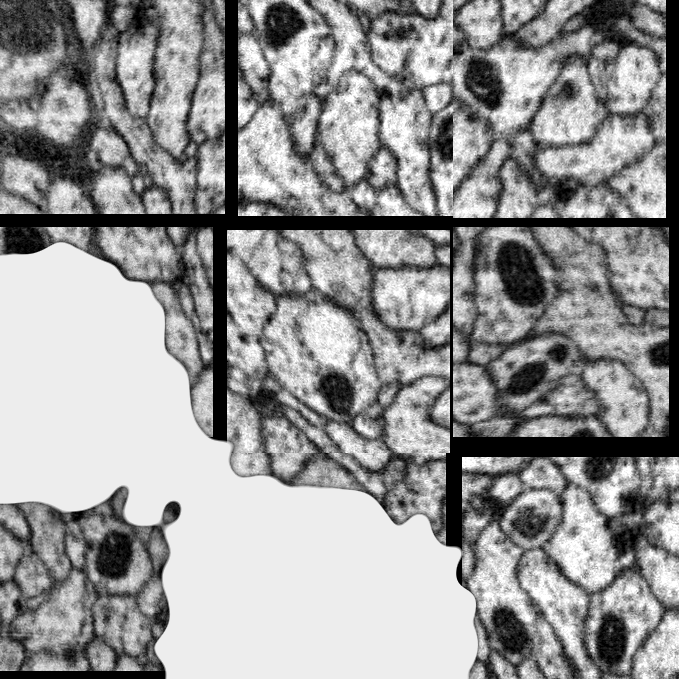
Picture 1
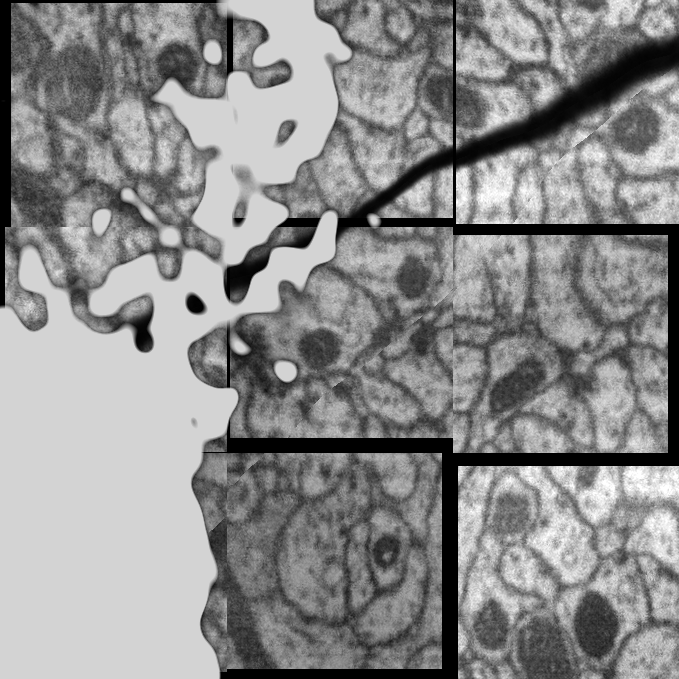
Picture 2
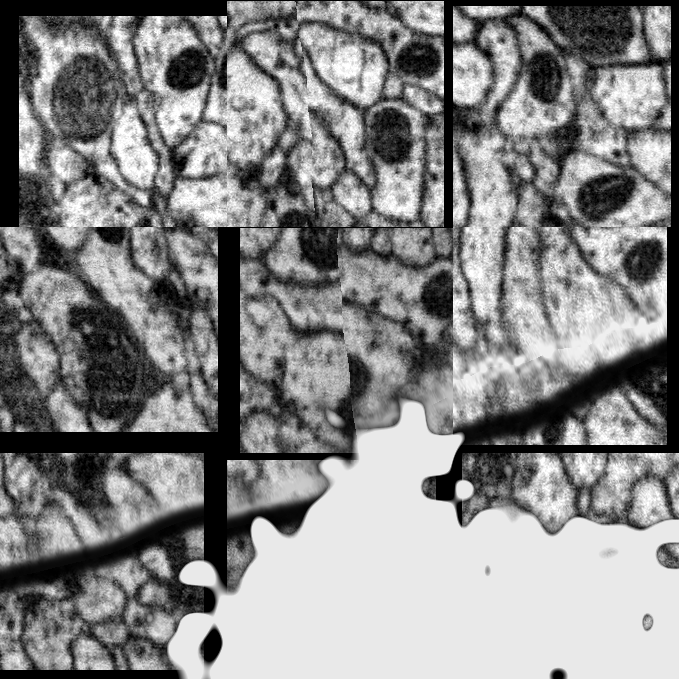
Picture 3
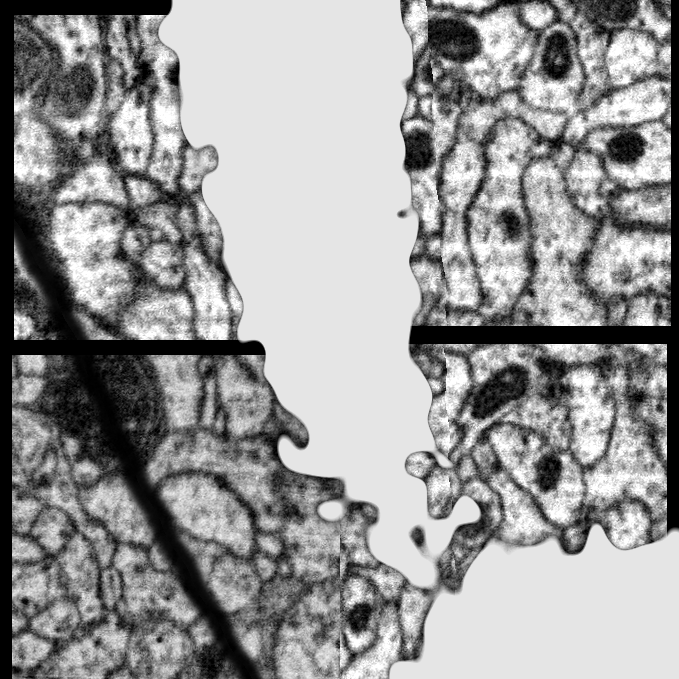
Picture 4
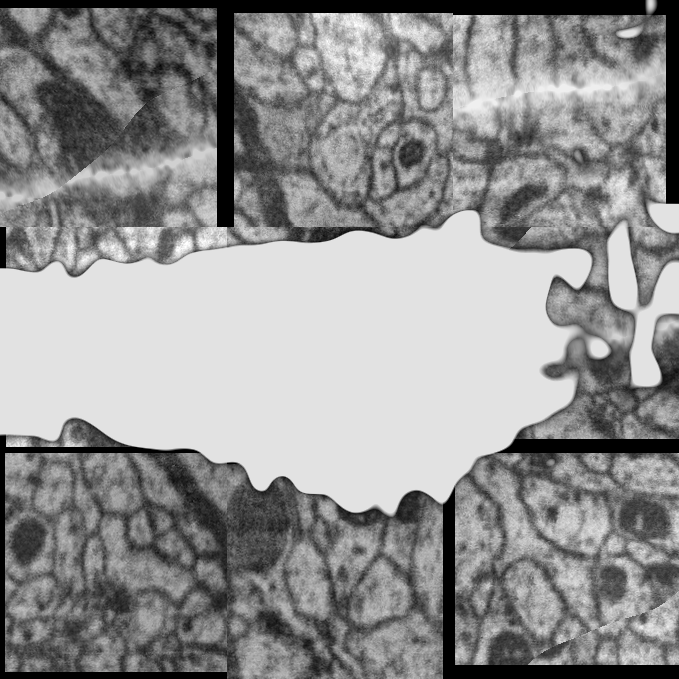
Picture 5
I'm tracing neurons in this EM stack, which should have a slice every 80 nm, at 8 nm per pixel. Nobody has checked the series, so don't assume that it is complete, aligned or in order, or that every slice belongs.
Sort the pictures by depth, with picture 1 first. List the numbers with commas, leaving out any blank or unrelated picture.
1, 4, 2, 5, 3

